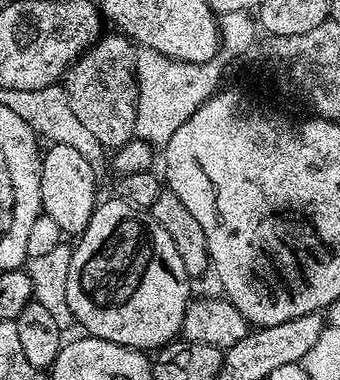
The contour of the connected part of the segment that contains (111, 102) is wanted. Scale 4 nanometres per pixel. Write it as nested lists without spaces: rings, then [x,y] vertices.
[[[100,36],[67,68],[61,81],[63,90],[69,95],[69,107],[73,107],[77,120],[107,151],[120,149],[132,140],[139,102],[139,82],[135,79],[136,46],[130,37],[114,36]]]

